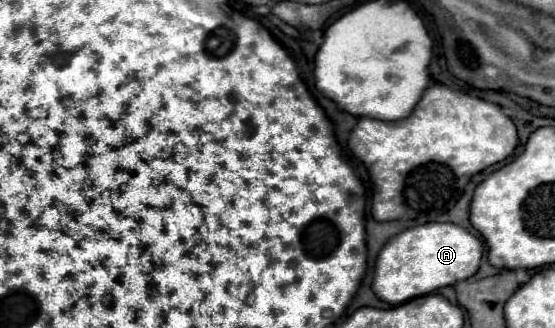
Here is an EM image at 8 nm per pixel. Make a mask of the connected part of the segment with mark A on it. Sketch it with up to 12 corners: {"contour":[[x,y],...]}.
{"contour":[[428,222],[392,237],[372,291],[390,305],[472,277],[482,241]]}

